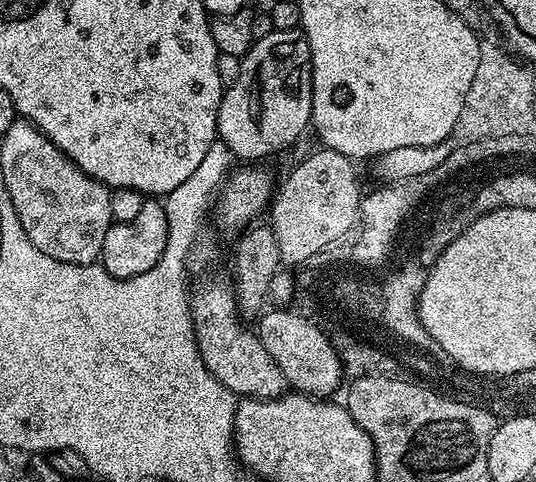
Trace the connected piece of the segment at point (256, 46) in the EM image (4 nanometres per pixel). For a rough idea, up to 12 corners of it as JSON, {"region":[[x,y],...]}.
{"region":[[301,28],[253,41],[218,107],[233,158],[272,157],[312,120]]}

